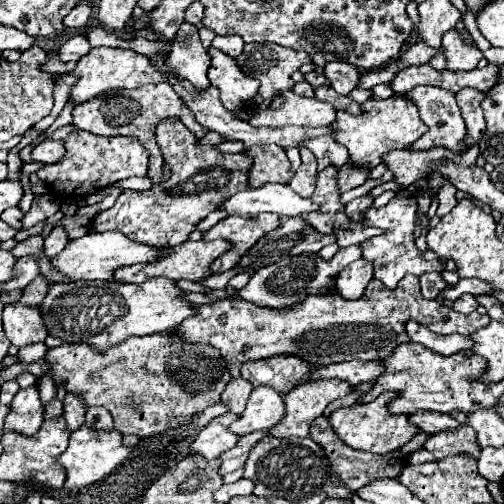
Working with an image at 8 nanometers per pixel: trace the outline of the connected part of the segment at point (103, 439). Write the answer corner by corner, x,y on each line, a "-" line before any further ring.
82,425
80,429
76,429
70,435
70,445
68,449
58,457
58,461
64,465
68,479
66,479
66,487
68,489
82,489
88,487
100,479
104,479
110,471
114,471
114,467
118,467
124,459
130,457
132,447
122,443
124,435
116,429
112,431
96,431
88,425

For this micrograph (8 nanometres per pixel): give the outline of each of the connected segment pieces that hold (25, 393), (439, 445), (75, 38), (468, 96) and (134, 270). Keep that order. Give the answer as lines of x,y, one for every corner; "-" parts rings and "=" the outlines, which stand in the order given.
32,385
28,389
20,389
10,405
10,413
6,415
4,429
32,435
40,429
44,421
42,415
44,415
44,405
38,399
38,387
=
460,427
456,431
442,431
436,435
430,435
430,439
424,443
424,449
430,451
436,459
446,459
452,455
472,455
480,457
480,445
476,443
476,431
472,427
=
72,35
60,49
58,49
58,57
60,61
68,63
68,61
78,61
82,55
88,55
90,45
82,35
=
460,89
456,93
456,101
460,105
460,111
462,111
462,117
466,121
466,137
464,137
464,151
470,149
472,145
478,143
478,139
482,139
484,131
486,131
486,121
484,121
484,115
482,115
482,109
480,109
480,101
484,99
484,93
482,91
476,91
476,89
=
132,265
132,267
124,267
124,269
118,269
116,271
116,275
114,275
114,279
118,279
118,281
128,281
128,283
144,283
144,279
148,279
146,277
146,273
144,273
144,265

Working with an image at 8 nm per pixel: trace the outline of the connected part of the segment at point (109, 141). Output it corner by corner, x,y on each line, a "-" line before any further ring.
76,129
64,137
64,149
66,155
62,161
56,165
44,165
36,175
48,185
56,185
56,193
68,199
90,195
132,175
146,177
150,165
150,155
136,137
100,137

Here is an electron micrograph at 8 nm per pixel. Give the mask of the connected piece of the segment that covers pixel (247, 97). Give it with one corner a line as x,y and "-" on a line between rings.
210,47
208,53
212,57
208,79
214,87
220,89
222,105
232,113
236,113
244,107
250,109
250,103
260,87
256,83
256,79
244,75
240,71
240,67
236,65
236,61
232,57
224,55
222,51
216,51
214,47

